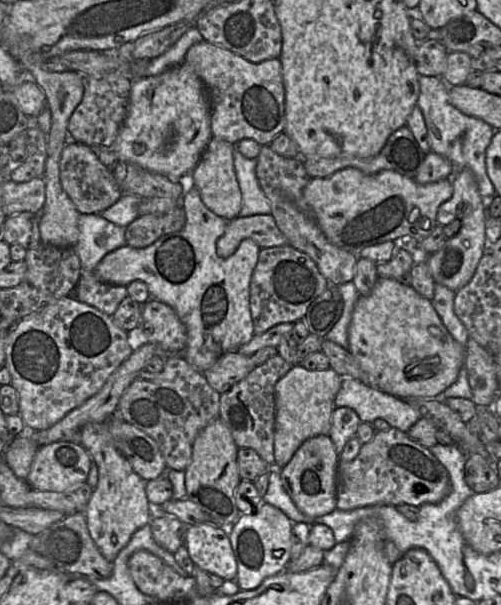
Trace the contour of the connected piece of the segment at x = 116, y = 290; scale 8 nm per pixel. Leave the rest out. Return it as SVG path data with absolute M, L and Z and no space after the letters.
M82 268L74 293L80 302L93 306L110 316L128 295L127 286L105 283L96 276L95 270L87 271Z

